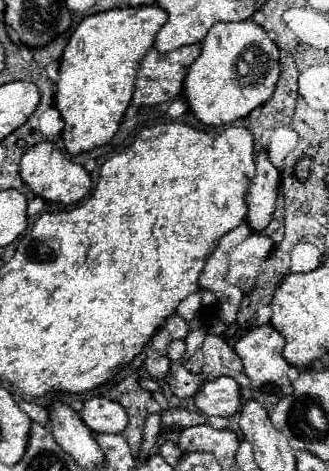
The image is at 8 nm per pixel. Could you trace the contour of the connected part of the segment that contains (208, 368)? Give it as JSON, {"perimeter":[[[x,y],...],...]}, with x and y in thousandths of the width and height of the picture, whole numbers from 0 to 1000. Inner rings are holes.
{"perimeter":[[[632,711],[614,741],[602,745],[608,779],[638,796],[638,800],[711,800],[717,792],[736,788],[736,762],[717,754],[705,732],[669,715],[669,711]]]}

